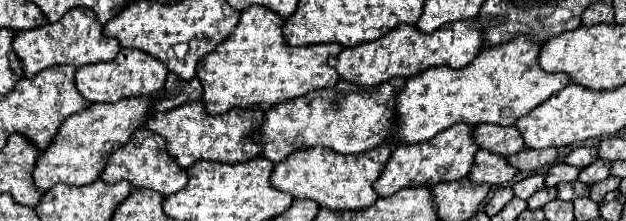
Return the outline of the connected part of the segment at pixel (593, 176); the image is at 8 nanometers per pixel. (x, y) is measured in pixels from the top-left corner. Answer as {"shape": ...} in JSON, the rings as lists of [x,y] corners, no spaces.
{"shape":[[[596,159],[592,165],[588,165],[586,169],[582,169],[582,171],[580,171],[578,181],[586,183],[586,185],[592,185],[592,183],[604,181],[608,175],[610,175],[610,161]]]}

